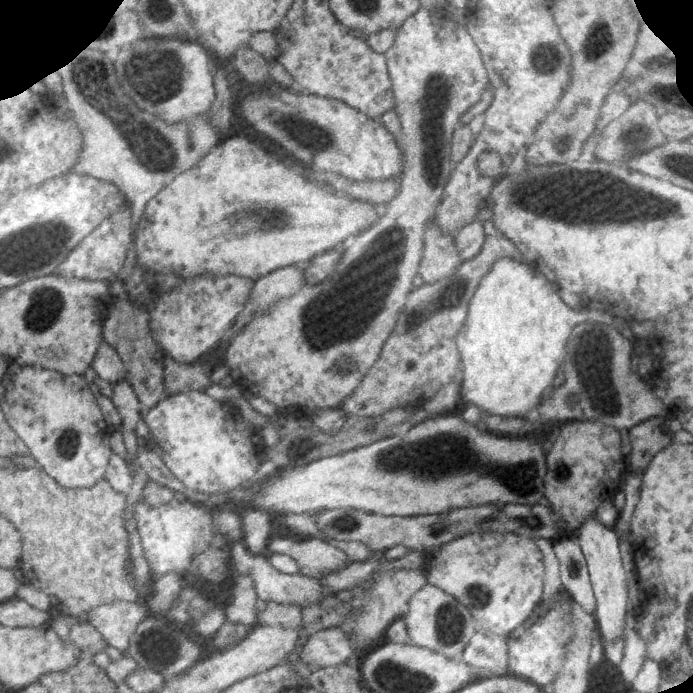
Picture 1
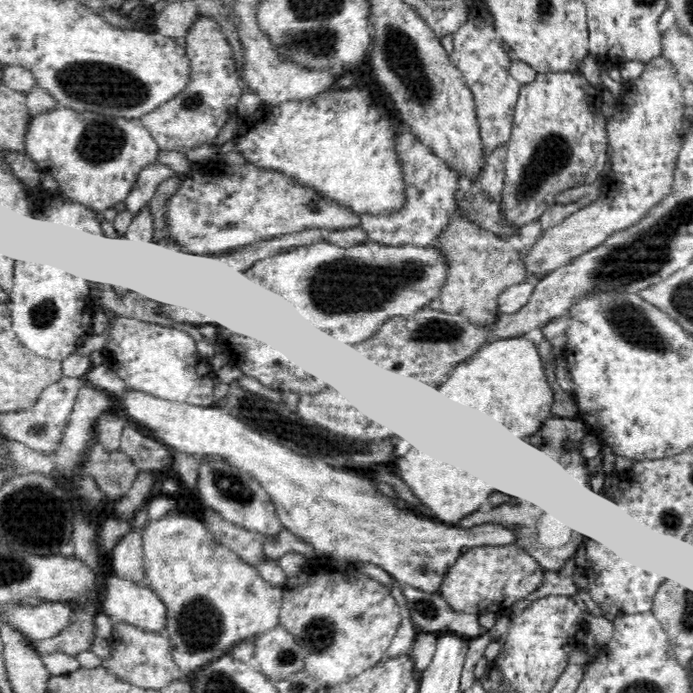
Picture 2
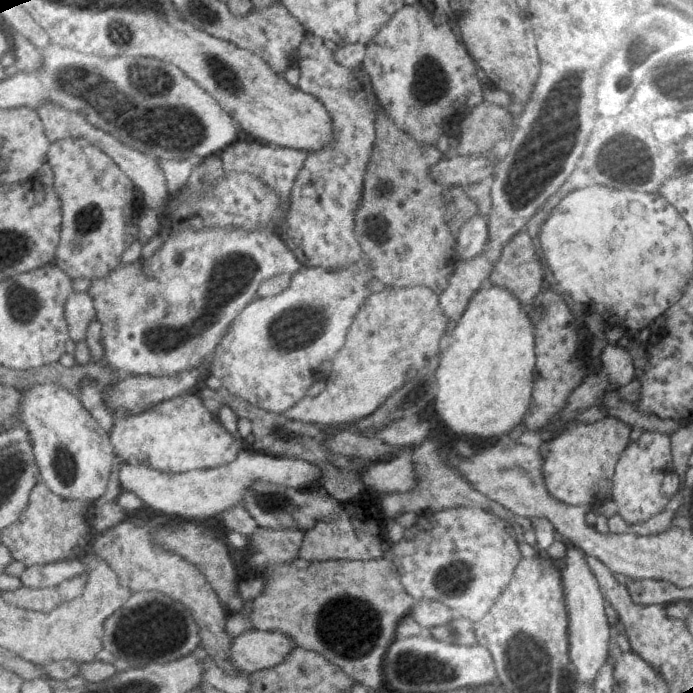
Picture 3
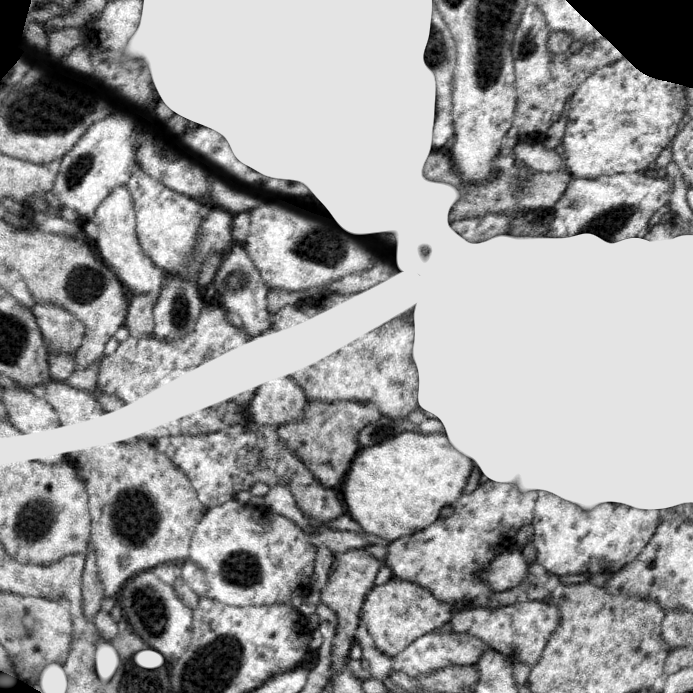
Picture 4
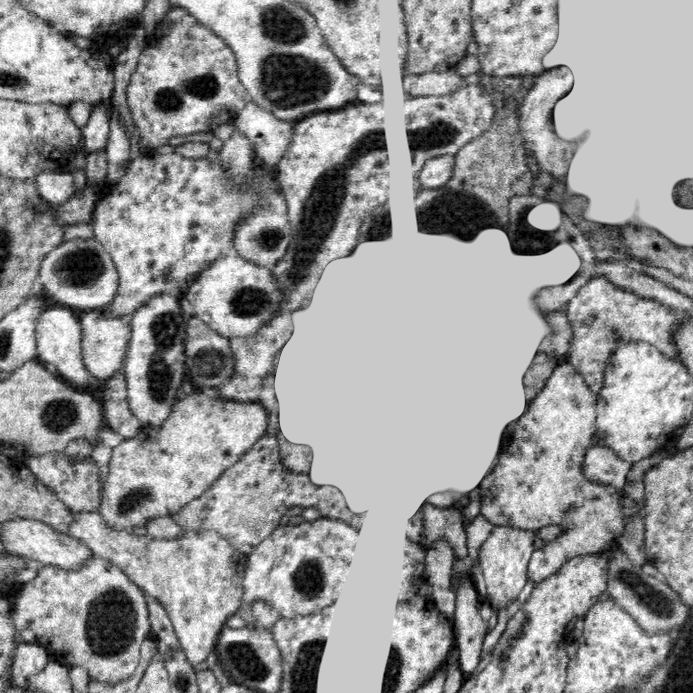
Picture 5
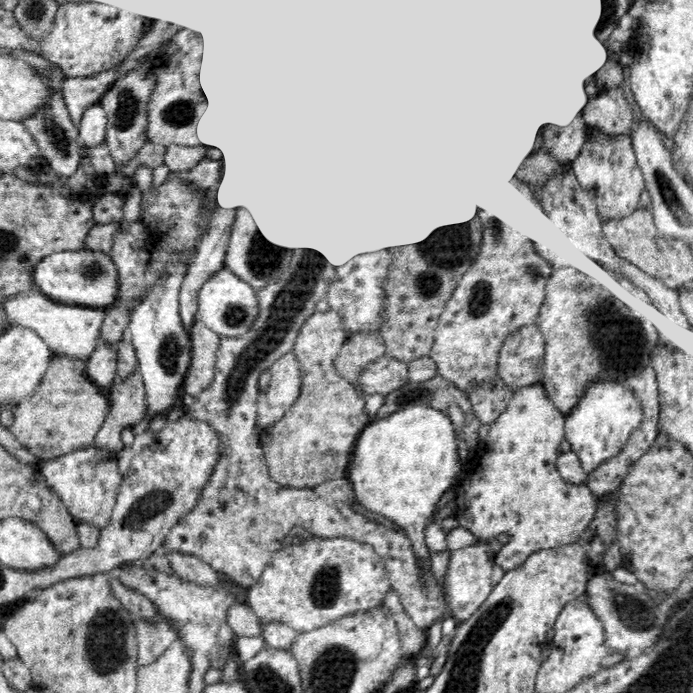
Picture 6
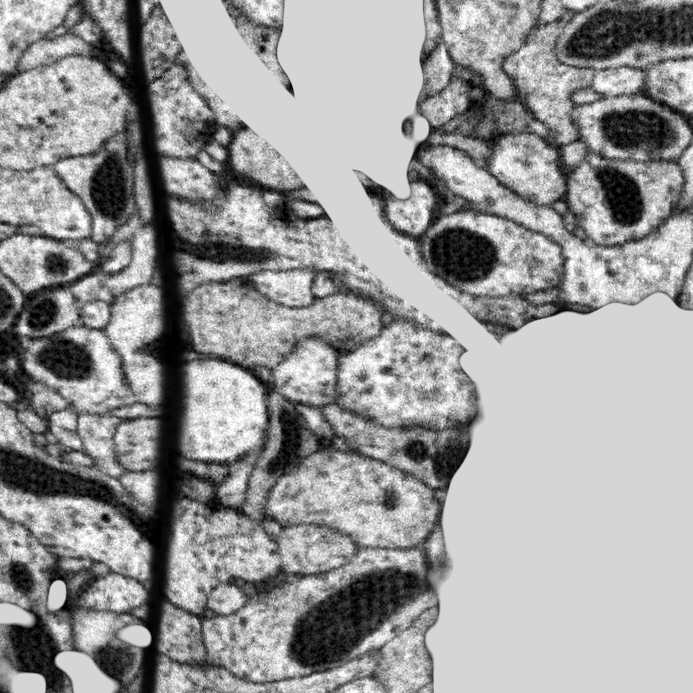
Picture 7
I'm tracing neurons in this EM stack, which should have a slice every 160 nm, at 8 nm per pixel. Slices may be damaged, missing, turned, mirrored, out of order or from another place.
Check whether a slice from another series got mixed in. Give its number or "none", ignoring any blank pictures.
none

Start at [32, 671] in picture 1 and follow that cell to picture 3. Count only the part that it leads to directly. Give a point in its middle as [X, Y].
[74, 631]

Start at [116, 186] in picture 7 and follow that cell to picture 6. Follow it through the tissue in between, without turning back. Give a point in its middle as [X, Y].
[152, 644]

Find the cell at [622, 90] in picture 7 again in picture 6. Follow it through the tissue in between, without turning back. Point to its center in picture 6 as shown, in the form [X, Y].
[93, 130]

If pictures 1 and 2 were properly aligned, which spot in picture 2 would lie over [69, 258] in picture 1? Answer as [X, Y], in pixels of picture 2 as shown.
[157, 118]

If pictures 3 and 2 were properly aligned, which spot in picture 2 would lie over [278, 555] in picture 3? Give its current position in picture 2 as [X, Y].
[180, 506]

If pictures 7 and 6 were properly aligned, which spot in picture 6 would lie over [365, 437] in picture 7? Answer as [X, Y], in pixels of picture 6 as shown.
[421, 327]

